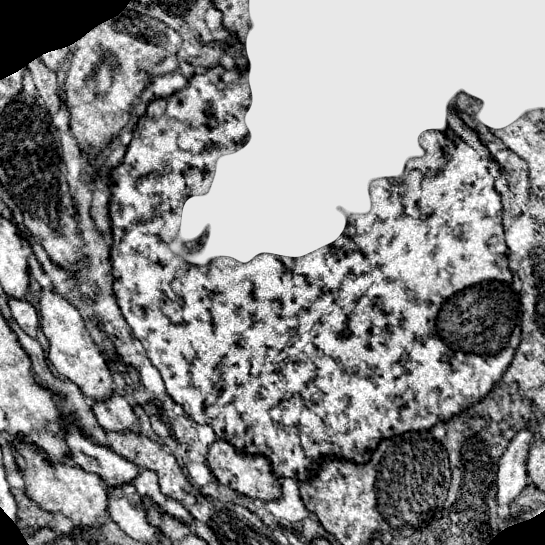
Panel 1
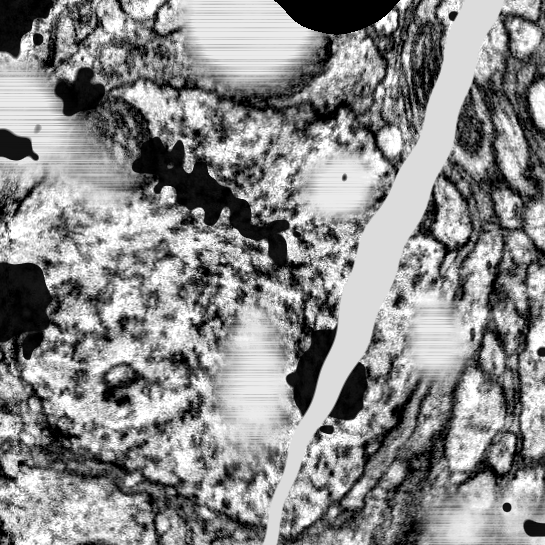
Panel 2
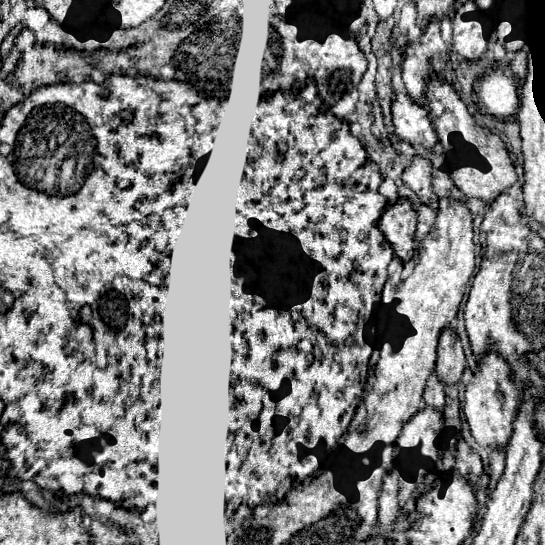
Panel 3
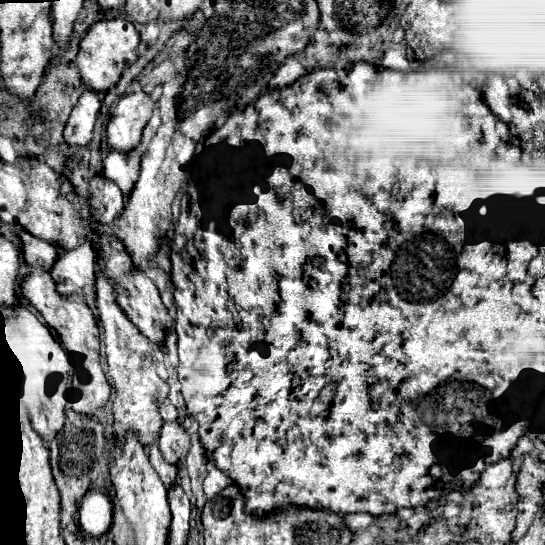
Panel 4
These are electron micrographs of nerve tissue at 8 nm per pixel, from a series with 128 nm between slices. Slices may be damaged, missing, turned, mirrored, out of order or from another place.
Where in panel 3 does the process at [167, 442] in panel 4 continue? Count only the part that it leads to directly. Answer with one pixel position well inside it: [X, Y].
[417, 177]

